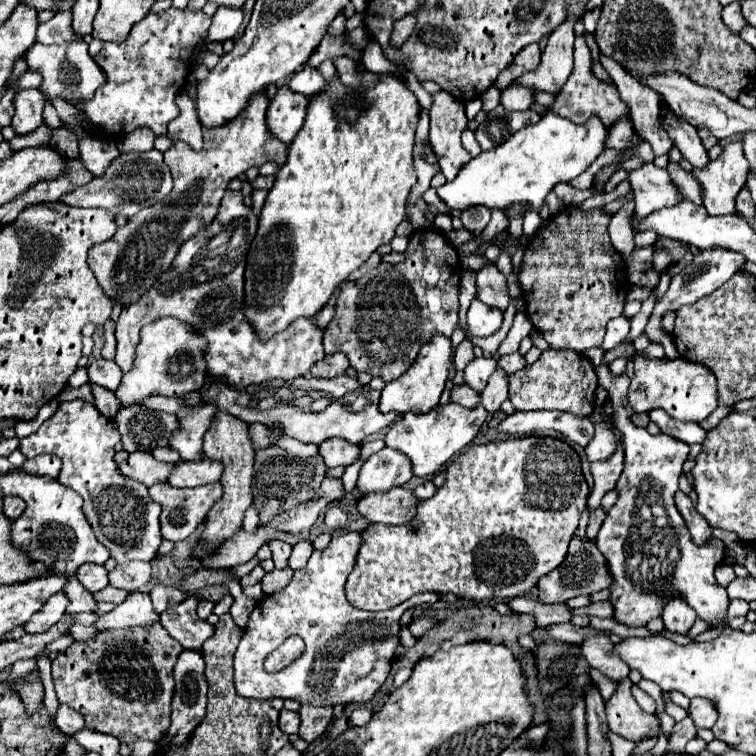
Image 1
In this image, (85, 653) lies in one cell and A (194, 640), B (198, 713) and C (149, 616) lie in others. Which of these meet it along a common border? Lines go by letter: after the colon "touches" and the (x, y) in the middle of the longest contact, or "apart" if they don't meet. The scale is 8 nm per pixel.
A: touches (170, 635)
B: touches (173, 694)
C: touches (130, 628)

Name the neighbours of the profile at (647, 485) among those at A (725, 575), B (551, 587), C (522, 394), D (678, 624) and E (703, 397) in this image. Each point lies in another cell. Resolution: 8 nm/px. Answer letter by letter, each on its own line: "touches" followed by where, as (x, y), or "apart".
A: touches (715, 577)
B: touches (605, 561)
C: touches (596, 376)
D: touches (684, 602)
E: touches (626, 398)

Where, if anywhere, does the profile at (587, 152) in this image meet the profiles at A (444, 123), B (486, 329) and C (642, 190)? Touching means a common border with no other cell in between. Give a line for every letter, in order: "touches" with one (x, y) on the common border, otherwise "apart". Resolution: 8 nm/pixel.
A: touches (460, 169)
B: apart
C: apart

